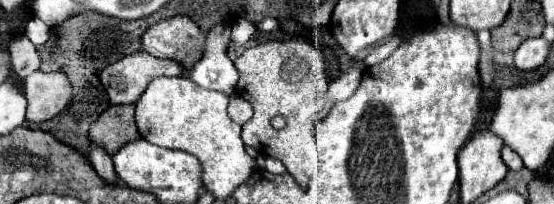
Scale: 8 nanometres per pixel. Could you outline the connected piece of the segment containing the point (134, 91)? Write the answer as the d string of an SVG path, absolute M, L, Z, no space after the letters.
M136 52L106 66L100 82L112 104L134 104L152 78L180 76L182 66L174 60L158 60L148 52Z

